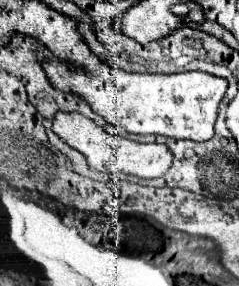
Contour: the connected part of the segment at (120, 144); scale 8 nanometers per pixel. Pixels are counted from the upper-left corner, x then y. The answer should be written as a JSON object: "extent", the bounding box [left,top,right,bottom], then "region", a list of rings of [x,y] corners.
{"extent":[52,111,174,179],"region":[[[68,111],[56,113],[52,121],[52,131],[60,135],[70,147],[80,151],[88,159],[88,165],[92,169],[102,173],[128,173],[128,175],[152,179],[152,177],[164,175],[174,161],[174,155],[166,145],[156,145],[156,143],[144,145],[124,137],[114,137],[106,133],[100,125],[96,125],[92,119],[84,117],[82,113],[68,113]]]}

